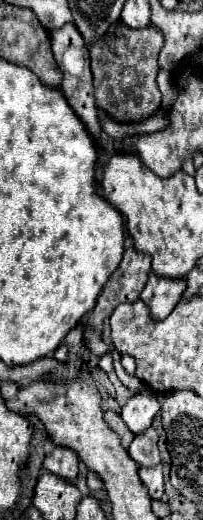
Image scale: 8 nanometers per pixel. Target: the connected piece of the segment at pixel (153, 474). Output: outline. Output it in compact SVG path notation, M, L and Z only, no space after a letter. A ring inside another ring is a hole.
M162 464L152 466L152 468L138 468L138 476L140 482L146 486L146 490L150 492L152 500L160 500L160 496L164 494L164 482L162 482Z

